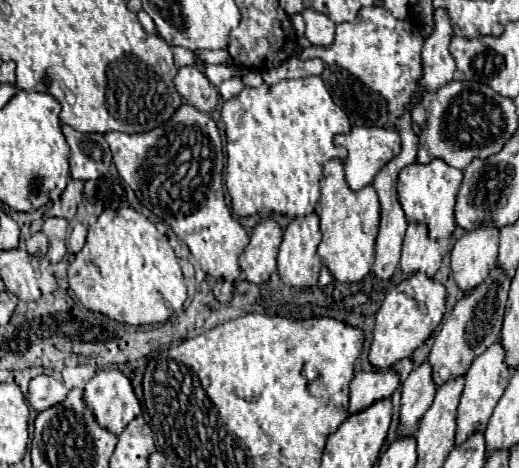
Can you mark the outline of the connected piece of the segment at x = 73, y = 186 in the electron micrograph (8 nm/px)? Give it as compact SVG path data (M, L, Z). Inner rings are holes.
M69 180L65 192L61 194L61 199L59 204L53 204L45 218L49 217L59 217L65 218L66 220L72 219L75 214L77 214L77 208L79 202L81 202L81 196L83 196L83 182L81 180Z

